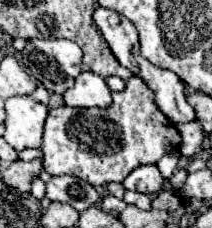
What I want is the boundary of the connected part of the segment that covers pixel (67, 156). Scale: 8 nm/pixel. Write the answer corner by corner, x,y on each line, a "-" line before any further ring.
131,77
121,93
111,93
113,103
105,109
57,107
49,109
43,131
43,169
49,175
73,175
93,187
123,181
139,165
157,163
163,155
179,151
177,127
155,107
153,91
139,77

